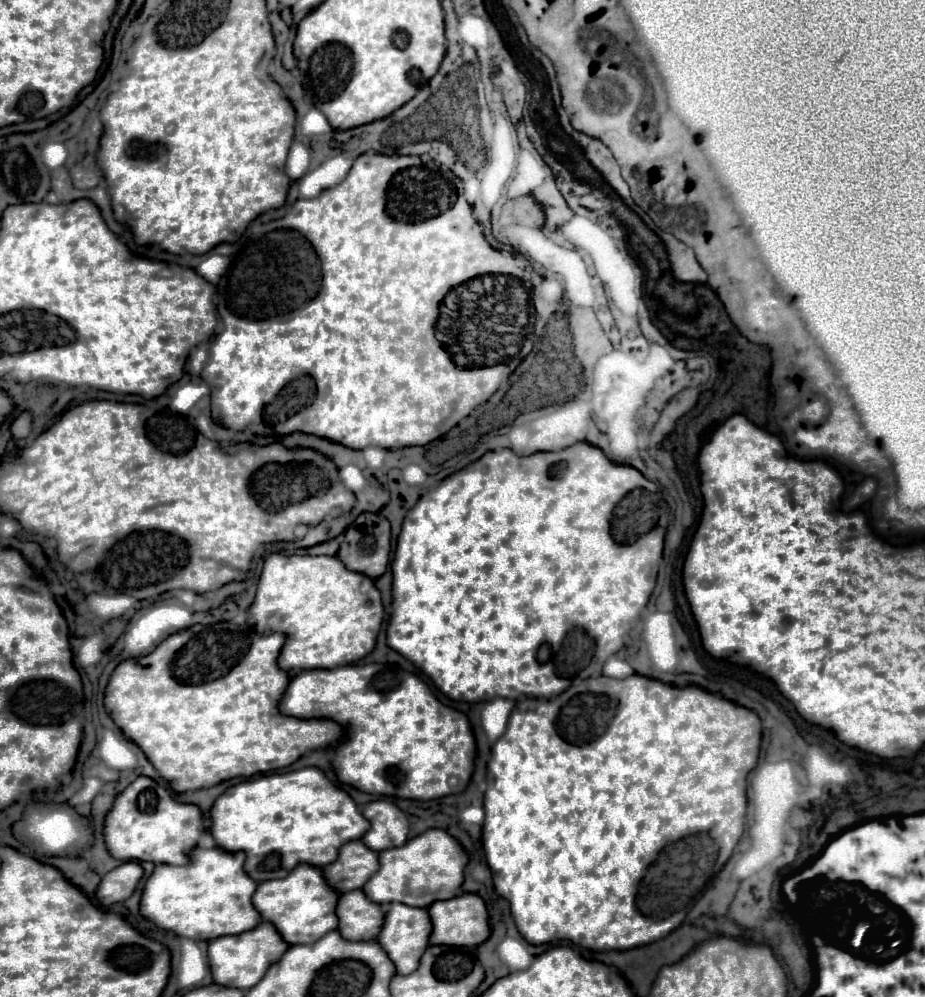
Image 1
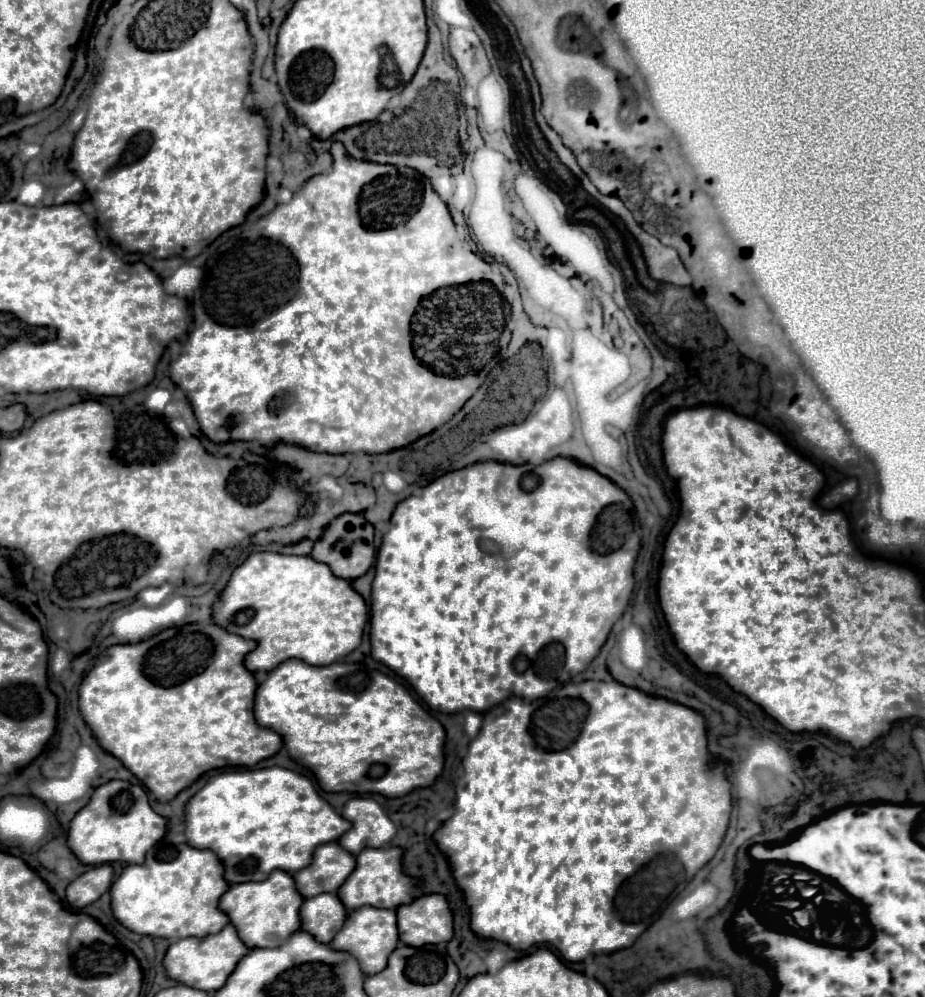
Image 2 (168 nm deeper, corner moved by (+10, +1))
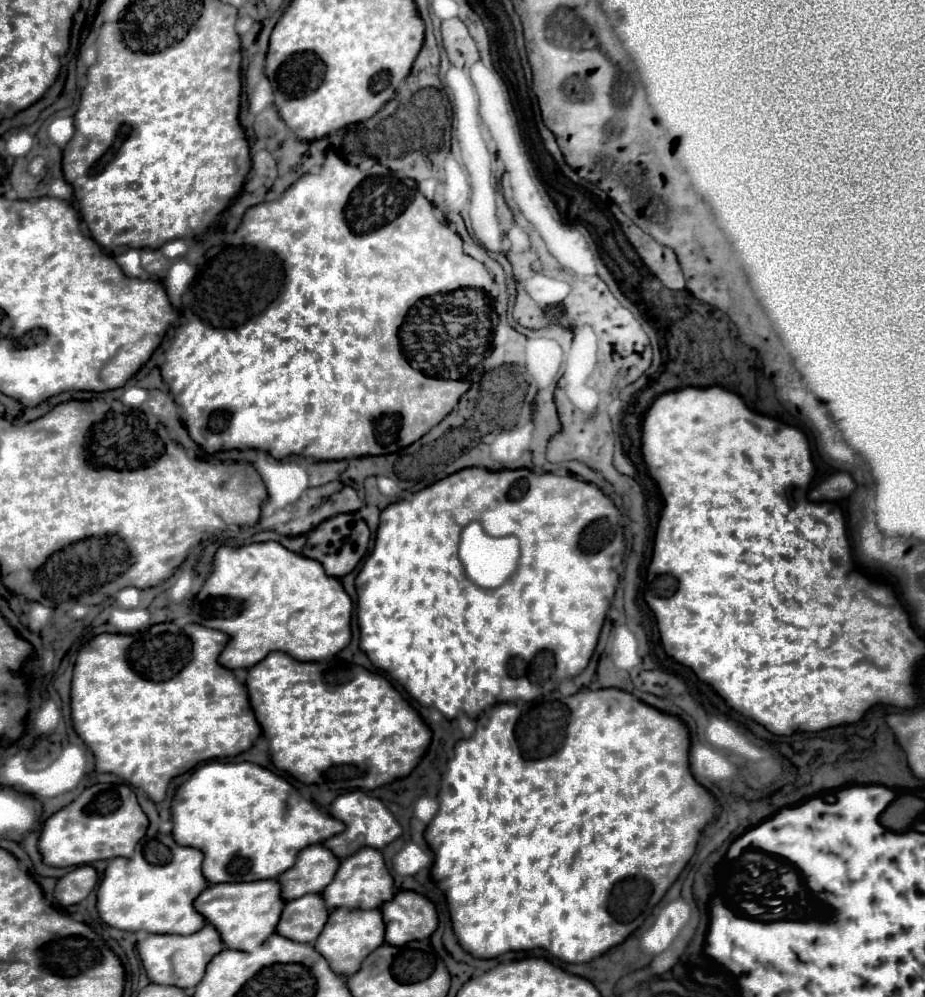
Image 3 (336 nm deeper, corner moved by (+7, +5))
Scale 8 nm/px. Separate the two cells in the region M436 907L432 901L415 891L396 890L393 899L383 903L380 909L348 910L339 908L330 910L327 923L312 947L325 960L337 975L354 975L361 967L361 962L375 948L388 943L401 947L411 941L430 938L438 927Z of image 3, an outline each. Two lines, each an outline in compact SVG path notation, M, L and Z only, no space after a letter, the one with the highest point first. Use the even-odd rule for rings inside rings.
M396 890L393 899L383 903L380 910L385 923L385 942L393 947L401 947L411 941L430 938L438 927L438 915L434 903L415 891Z
M339 908L330 910L327 923L319 937L313 942L312 947L328 961L329 967L337 975L351 976L359 971L361 962L369 953L386 943L384 936L385 923L380 909L348 910Z

